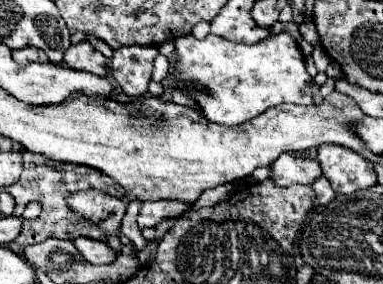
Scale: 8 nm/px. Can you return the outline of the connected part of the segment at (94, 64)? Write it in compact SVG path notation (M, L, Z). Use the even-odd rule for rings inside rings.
M82 41L78 45L70 45L64 53L64 63L70 69L76 71L88 71L94 75L104 77L106 75L106 57L98 53L88 41Z

